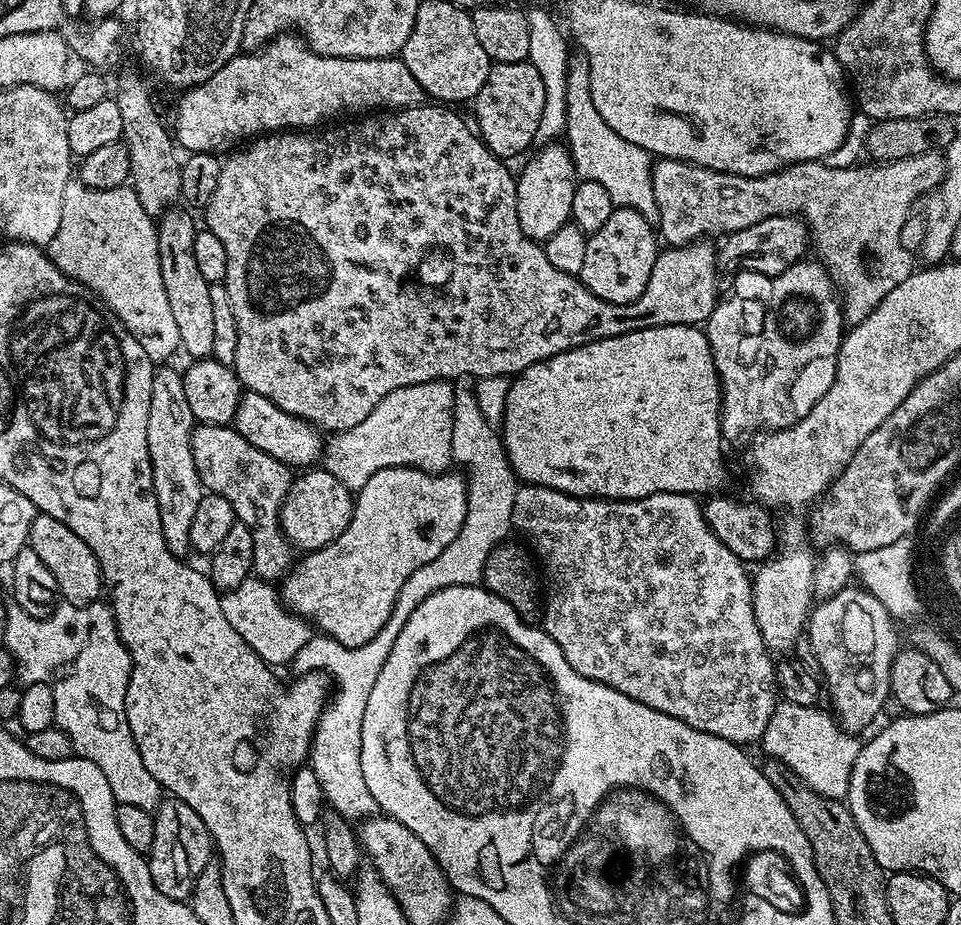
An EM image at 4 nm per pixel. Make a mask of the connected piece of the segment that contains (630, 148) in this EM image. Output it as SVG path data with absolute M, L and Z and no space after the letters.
M573 59L569 63L565 124L566 137L568 136L566 142L572 154L577 177L605 186L615 207L632 207L653 224L659 223L661 211L658 210L657 199L654 196L651 153L615 134L606 124L594 106L587 61L579 59Z

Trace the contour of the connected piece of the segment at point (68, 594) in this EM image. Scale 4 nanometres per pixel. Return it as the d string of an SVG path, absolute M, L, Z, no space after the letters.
M37 514L30 526L28 544L34 554L42 558L42 563L48 567L50 574L54 574L60 596L67 603L84 608L87 604L97 603L103 597L100 595L105 595L106 585L104 575L100 573L99 558L94 554L94 550L90 550L90 546L86 546L86 542L82 542L82 538L78 538L78 534L74 534L74 530L70 530L70 526L66 526L66 522L58 522L58 518Z

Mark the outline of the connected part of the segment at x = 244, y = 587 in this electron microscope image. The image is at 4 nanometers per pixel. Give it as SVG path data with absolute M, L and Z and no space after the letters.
M251 576L243 580L238 587L231 589L221 597L220 605L226 620L254 652L270 666L278 666L295 661L298 650L310 639L314 632L311 625L291 609L288 609L272 590L273 585L260 577Z

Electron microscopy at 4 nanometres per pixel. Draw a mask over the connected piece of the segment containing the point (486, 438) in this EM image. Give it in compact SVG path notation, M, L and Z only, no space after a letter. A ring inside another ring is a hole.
M468 382L455 389L454 414L452 415L452 458L466 471L468 486L468 513L462 530L434 558L435 564L444 564L444 572L452 572L452 580L436 580L441 588L453 588L459 584L479 585L484 579L486 560L496 548L492 540L505 539L507 532L513 531L512 511L518 491L518 477L508 460L501 433L482 416L475 400L473 385ZM469 384L469 385L468 385Z

